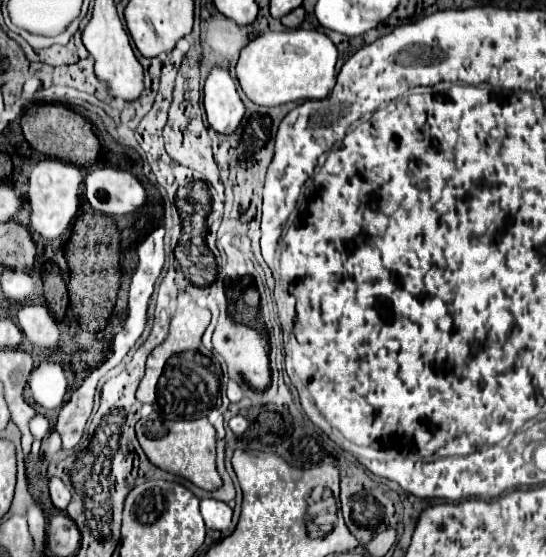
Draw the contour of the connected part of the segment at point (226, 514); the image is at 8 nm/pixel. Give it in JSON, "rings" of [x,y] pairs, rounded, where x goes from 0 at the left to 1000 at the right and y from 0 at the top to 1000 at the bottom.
{"rings":[[[370,896],[366,921],[370,921],[381,950],[418,953],[421,935],[425,935],[425,914],[418,903],[399,899],[399,896]]]}

